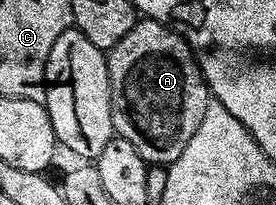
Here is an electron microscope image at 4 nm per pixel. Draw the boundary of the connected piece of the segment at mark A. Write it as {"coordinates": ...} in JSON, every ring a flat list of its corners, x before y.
{"coordinates":[[142,17,107,51,111,120,116,137,127,140,146,162,161,168,179,160,211,101,193,47,172,26]]}

